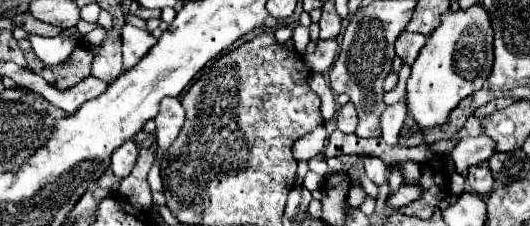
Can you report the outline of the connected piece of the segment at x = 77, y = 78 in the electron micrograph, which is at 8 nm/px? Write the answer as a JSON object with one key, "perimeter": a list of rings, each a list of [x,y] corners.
{"perimeter":[[[20,39],[18,45],[20,45],[20,49],[22,49],[22,53],[24,53],[26,61],[28,61],[28,67],[30,67],[34,73],[42,75],[48,83],[56,85],[58,89],[74,87],[76,83],[80,83],[82,79],[86,79],[86,77],[90,75],[90,63],[92,63],[92,59],[94,59],[94,53],[90,53],[90,49],[84,47],[84,45],[76,47],[76,49],[72,51],[72,55],[70,55],[64,63],[52,65],[52,67],[42,65],[42,61],[34,55],[32,45],[30,45],[28,39]]]}

